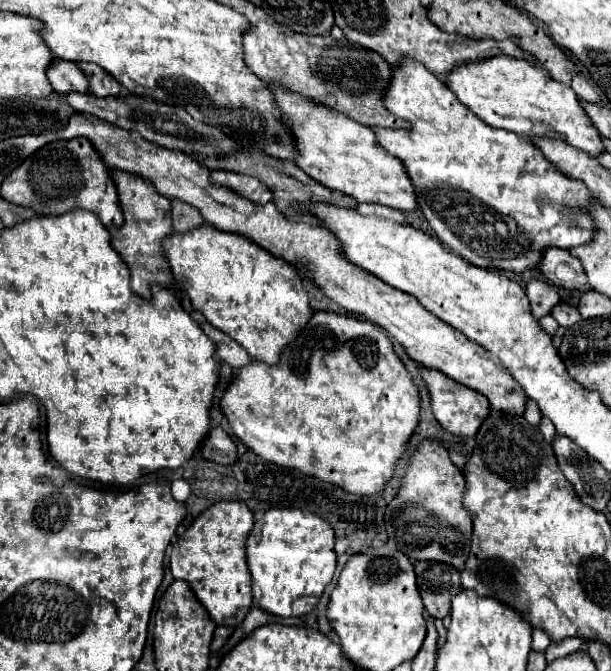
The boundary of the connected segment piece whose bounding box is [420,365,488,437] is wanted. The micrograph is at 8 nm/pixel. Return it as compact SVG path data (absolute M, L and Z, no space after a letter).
M420 365L420 373L422 373L422 379L424 379L426 389L430 393L430 407L432 407L434 417L438 419L438 423L446 431L450 431L458 437L474 437L476 431L480 429L482 419L488 415L486 397L482 393L466 387L466 385L460 385L458 381L452 381L450 377L446 377L440 371L434 371L434 369L428 369L428 367Z

